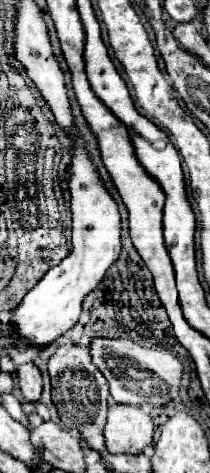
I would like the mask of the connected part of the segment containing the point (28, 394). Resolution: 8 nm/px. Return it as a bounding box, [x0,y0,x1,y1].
[18,363,42,403]

